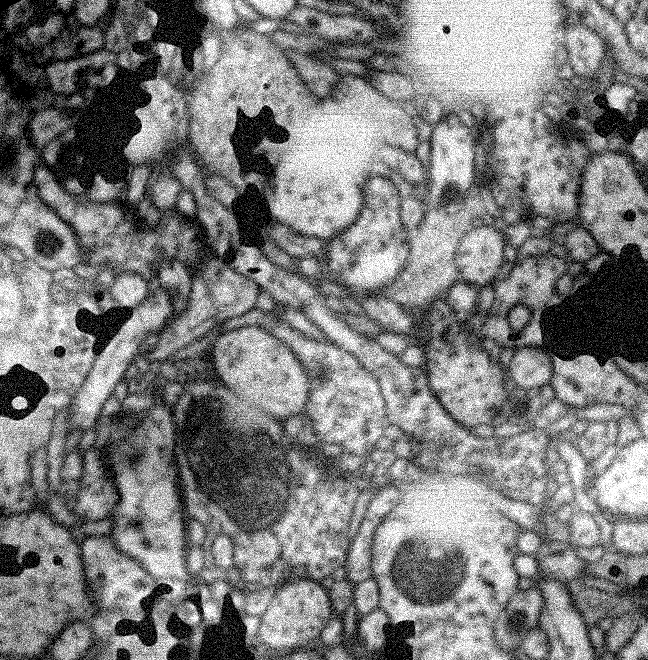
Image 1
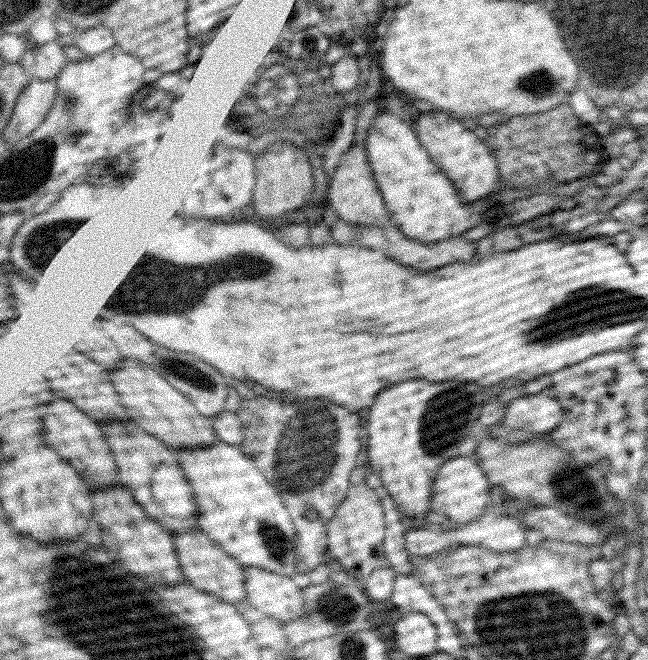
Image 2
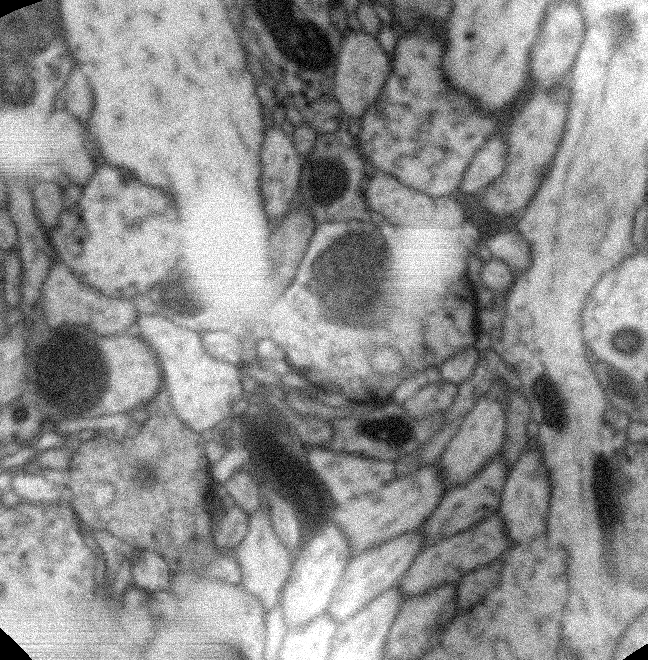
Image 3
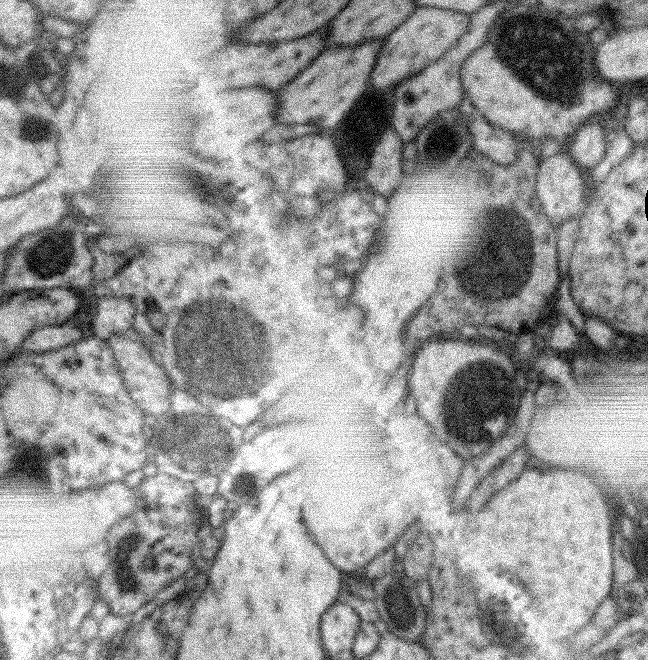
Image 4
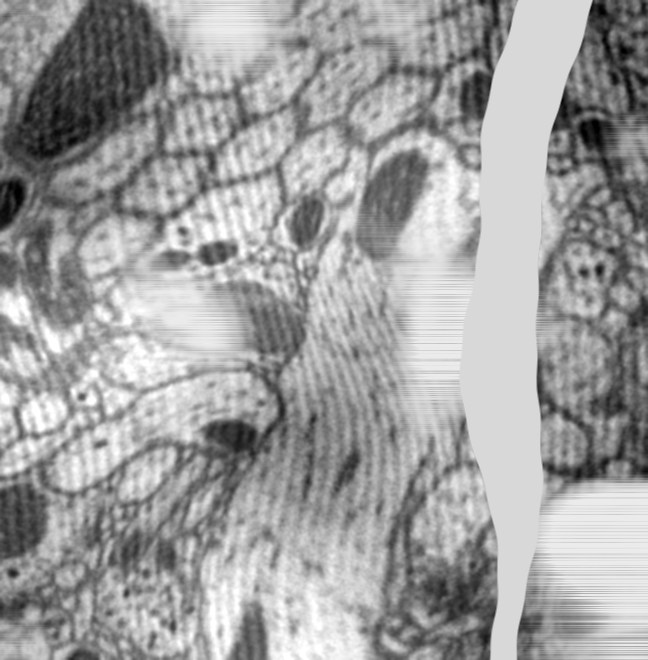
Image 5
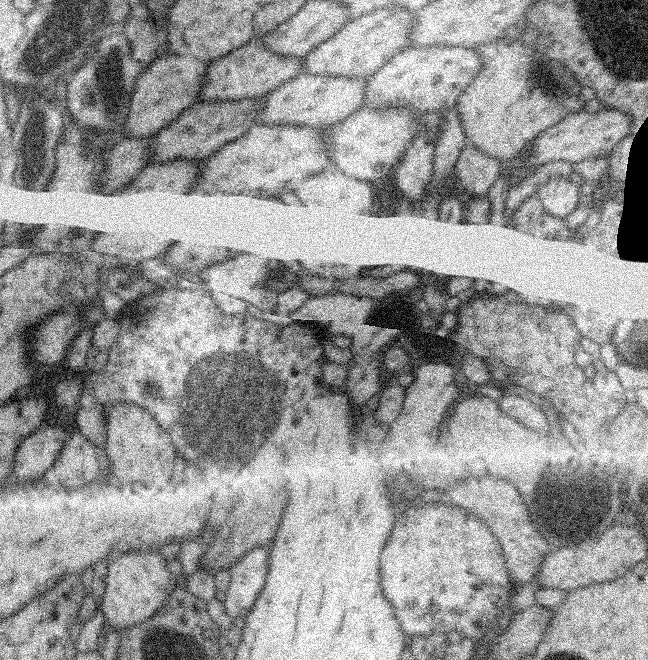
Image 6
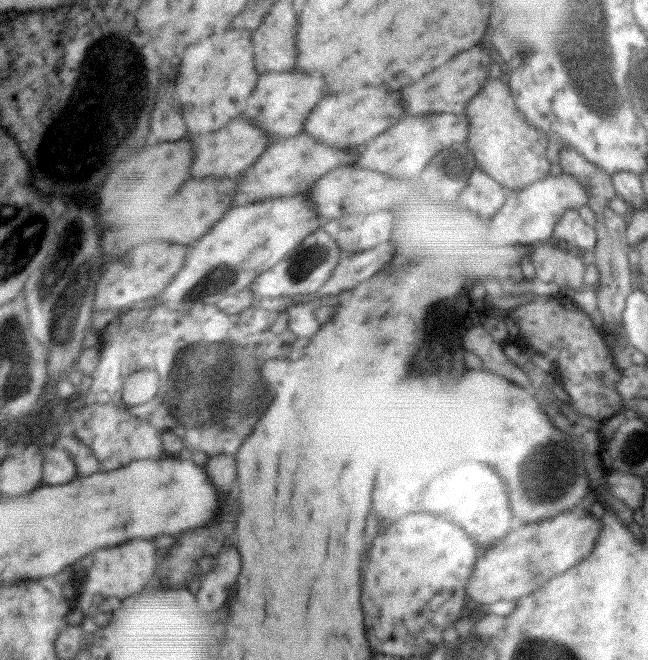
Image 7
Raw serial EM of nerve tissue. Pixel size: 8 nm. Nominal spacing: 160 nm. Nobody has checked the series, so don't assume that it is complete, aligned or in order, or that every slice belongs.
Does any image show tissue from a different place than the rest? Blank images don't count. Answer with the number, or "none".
1

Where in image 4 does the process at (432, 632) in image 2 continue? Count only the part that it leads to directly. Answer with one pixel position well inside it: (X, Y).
(48, 338)

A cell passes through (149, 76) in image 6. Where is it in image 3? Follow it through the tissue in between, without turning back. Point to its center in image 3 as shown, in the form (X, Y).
(524, 504)

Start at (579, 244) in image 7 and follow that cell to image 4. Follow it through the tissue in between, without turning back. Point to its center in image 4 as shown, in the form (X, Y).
(560, 188)

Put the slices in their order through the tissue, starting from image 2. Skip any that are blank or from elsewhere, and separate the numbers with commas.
2, 5, 7, 6, 3, 4

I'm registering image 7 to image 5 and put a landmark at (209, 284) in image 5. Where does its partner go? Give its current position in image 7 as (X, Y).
(176, 338)

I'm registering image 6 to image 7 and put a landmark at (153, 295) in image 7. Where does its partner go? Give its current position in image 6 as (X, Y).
(162, 286)

